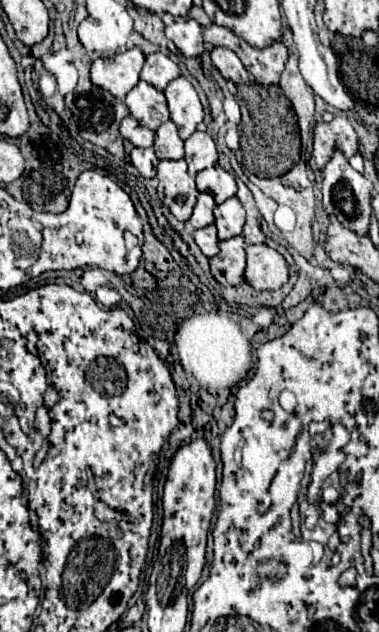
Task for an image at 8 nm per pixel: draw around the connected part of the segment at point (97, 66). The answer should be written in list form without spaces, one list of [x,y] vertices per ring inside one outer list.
[[[133,47],[109,59],[97,59],[91,65],[91,81],[123,101],[125,95],[139,83],[143,65],[143,51],[139,47]]]

